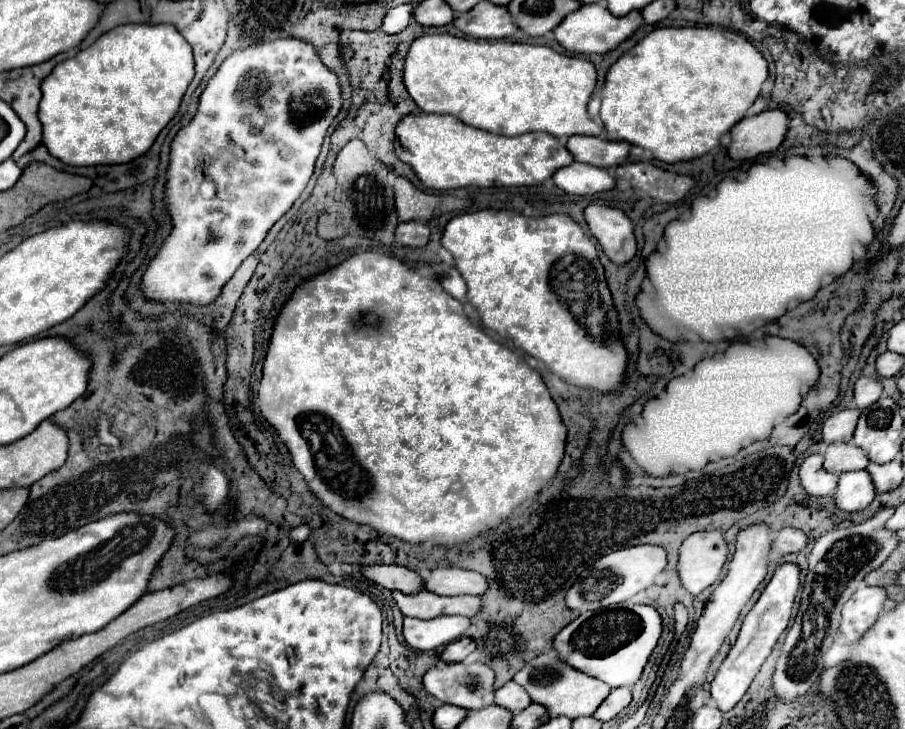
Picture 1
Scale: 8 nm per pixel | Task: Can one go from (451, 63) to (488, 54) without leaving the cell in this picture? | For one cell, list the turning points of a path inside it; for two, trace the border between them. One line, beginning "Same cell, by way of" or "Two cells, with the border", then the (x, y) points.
Same cell, by way of (468, 49), (486, 53)

